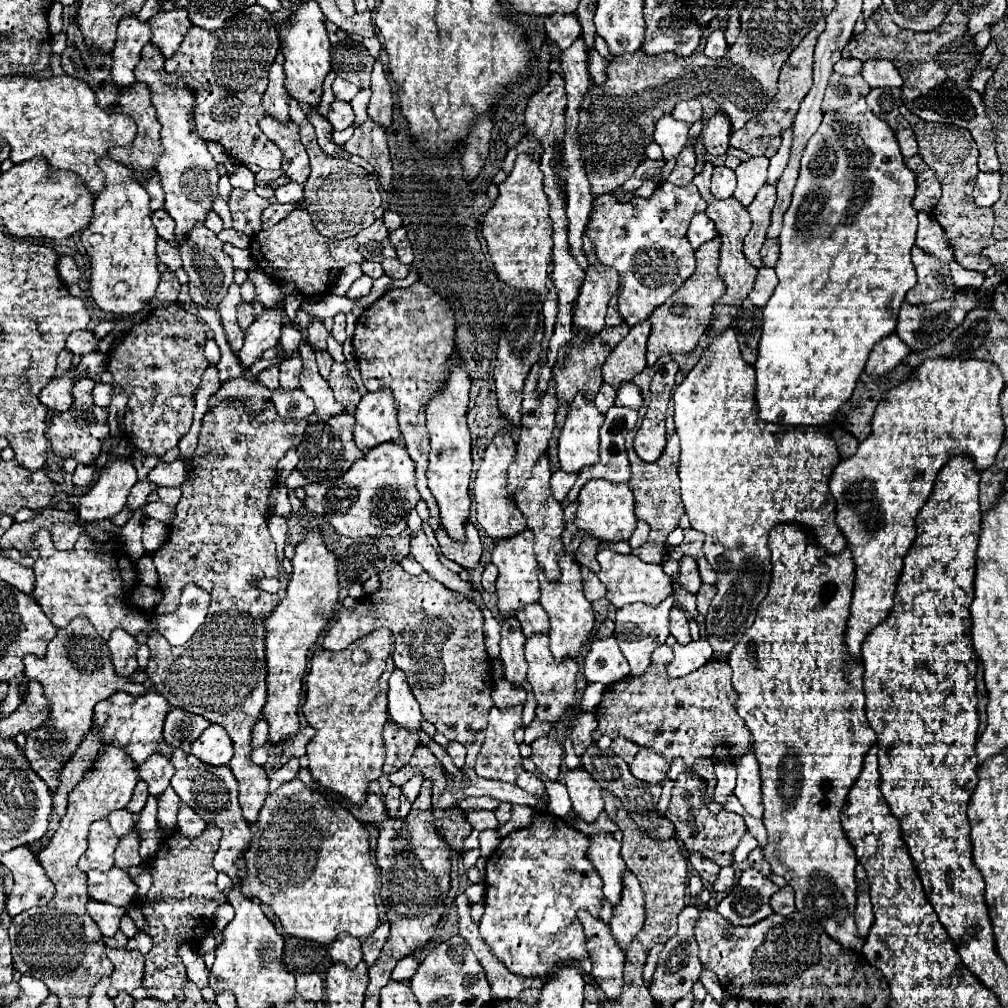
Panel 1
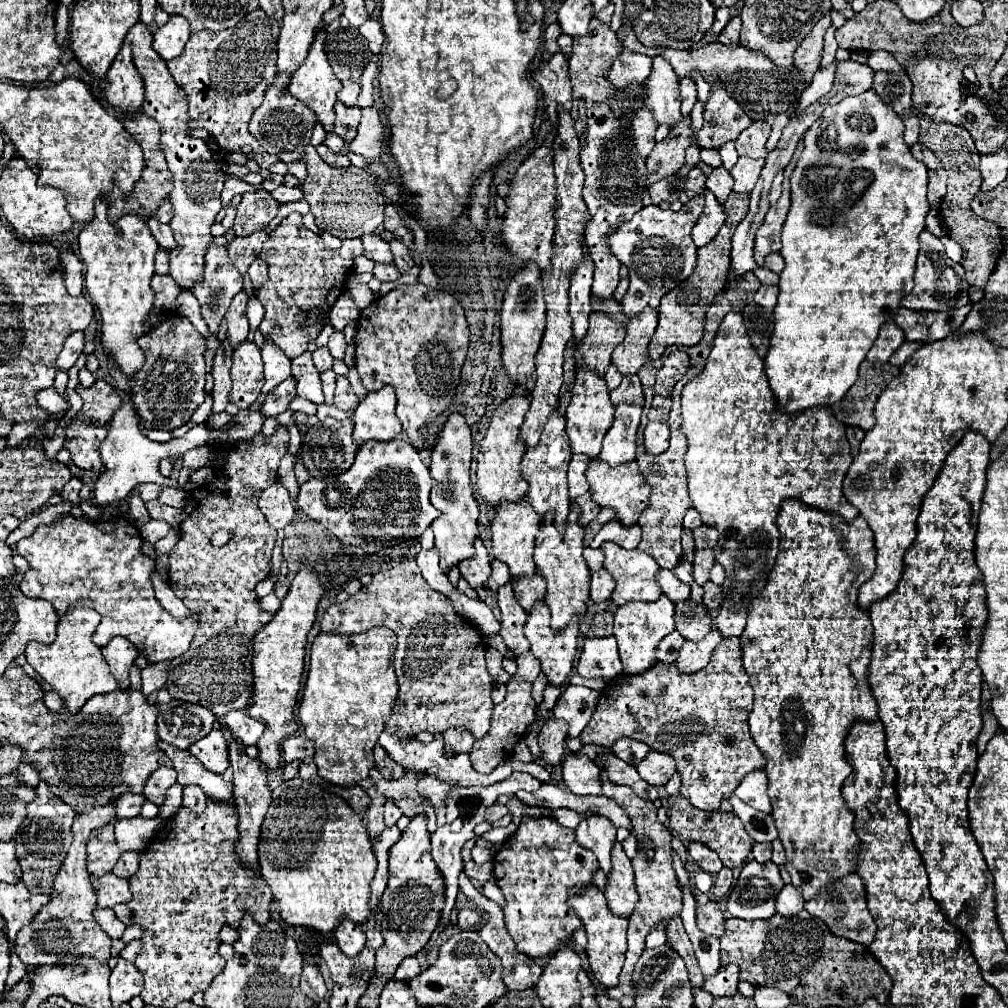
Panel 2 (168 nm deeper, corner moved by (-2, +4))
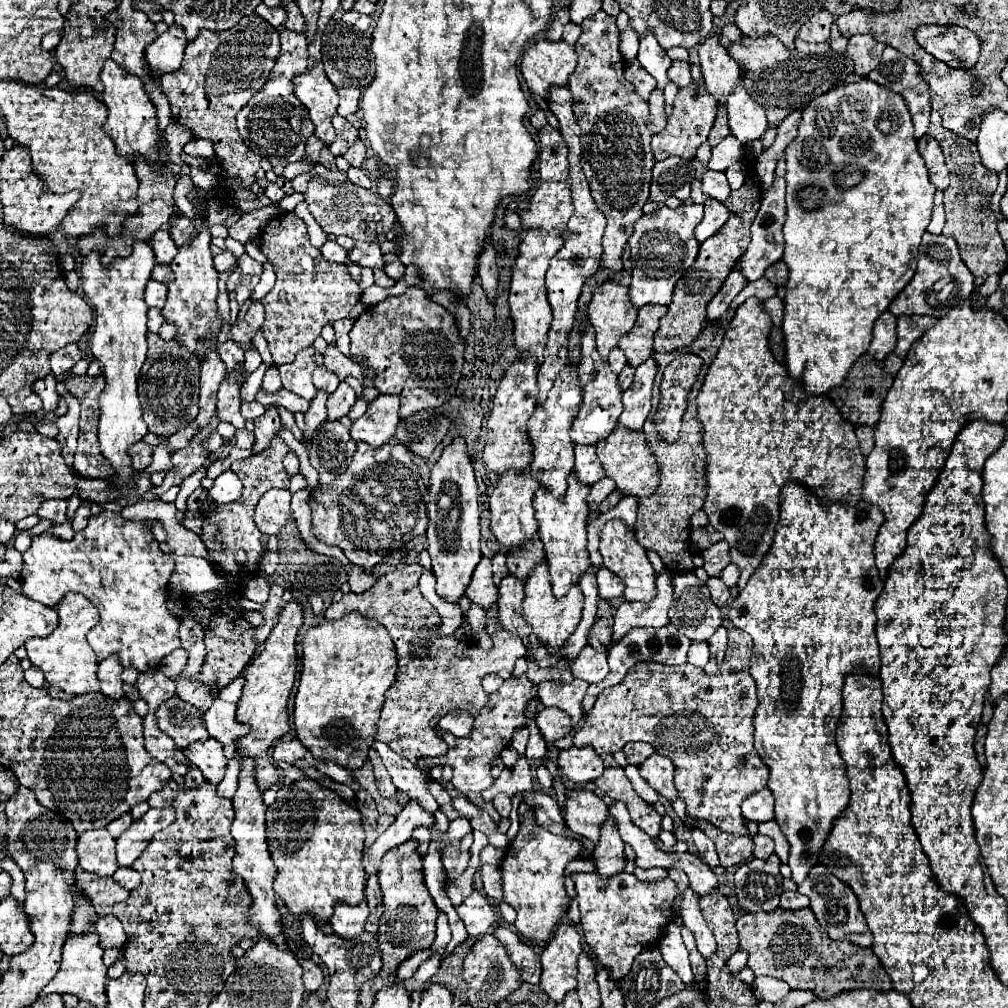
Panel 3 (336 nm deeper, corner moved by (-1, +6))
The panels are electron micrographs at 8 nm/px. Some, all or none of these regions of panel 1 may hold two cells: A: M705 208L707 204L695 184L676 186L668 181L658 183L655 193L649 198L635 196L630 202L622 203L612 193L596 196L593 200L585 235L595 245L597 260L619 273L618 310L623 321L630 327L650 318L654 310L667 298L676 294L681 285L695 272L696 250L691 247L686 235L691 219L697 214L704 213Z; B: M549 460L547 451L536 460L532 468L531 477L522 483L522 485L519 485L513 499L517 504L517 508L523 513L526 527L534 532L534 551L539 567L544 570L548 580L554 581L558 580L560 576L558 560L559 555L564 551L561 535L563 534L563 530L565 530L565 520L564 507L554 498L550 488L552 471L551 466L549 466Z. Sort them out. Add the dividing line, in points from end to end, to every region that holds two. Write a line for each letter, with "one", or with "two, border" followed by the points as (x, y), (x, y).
A: one
B: one

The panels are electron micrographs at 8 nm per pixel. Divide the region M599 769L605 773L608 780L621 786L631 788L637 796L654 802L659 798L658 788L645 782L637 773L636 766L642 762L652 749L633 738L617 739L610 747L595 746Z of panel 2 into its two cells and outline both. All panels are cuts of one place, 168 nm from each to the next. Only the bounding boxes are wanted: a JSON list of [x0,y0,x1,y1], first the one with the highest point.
[[610,737,652,767],[594,745,659,802]]

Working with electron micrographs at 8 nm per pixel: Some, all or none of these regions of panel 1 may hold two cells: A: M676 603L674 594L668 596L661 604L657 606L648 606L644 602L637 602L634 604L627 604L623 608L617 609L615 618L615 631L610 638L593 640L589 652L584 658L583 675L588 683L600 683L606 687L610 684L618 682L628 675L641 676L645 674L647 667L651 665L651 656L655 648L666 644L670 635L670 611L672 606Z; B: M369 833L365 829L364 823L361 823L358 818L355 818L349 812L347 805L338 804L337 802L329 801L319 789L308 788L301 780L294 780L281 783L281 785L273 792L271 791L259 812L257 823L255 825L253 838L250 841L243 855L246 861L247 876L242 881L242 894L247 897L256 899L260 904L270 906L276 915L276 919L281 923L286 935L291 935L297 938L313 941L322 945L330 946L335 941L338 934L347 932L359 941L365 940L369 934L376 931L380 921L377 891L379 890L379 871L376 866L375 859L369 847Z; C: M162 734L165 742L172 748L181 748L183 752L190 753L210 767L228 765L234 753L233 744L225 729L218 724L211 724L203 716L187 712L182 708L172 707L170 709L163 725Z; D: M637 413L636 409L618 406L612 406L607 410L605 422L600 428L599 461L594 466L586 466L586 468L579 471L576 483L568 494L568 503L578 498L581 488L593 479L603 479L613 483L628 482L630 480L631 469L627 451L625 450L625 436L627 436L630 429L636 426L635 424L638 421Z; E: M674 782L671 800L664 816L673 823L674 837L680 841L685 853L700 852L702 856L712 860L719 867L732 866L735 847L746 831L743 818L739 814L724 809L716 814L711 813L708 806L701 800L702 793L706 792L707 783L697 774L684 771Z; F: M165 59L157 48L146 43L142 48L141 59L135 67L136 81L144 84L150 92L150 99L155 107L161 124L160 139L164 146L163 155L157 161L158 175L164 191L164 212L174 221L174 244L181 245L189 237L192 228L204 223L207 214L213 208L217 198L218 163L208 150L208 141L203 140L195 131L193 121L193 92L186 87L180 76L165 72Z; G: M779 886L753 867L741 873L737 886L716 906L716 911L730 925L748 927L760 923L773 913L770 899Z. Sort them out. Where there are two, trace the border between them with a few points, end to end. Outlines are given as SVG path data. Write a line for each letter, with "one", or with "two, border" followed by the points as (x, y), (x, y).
A: two, border (613, 635), (621, 654), (628, 664), (630, 674)
B: one
C: two, border (210, 723), (192, 742), (189, 749), (190, 752)
D: one
E: one
F: one
G: one

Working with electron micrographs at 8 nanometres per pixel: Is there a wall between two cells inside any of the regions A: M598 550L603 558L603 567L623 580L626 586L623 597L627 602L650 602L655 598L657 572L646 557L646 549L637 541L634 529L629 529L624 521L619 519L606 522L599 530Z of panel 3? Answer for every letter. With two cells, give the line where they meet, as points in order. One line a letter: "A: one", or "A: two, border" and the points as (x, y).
A: one

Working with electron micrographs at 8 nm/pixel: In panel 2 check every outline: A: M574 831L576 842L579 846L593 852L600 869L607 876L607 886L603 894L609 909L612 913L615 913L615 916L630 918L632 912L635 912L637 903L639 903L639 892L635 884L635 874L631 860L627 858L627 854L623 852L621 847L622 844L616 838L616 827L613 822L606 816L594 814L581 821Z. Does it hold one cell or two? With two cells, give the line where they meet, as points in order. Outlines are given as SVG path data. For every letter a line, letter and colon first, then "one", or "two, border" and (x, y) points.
A: two, border (618, 841), (611, 848), (611, 868), (608, 877)

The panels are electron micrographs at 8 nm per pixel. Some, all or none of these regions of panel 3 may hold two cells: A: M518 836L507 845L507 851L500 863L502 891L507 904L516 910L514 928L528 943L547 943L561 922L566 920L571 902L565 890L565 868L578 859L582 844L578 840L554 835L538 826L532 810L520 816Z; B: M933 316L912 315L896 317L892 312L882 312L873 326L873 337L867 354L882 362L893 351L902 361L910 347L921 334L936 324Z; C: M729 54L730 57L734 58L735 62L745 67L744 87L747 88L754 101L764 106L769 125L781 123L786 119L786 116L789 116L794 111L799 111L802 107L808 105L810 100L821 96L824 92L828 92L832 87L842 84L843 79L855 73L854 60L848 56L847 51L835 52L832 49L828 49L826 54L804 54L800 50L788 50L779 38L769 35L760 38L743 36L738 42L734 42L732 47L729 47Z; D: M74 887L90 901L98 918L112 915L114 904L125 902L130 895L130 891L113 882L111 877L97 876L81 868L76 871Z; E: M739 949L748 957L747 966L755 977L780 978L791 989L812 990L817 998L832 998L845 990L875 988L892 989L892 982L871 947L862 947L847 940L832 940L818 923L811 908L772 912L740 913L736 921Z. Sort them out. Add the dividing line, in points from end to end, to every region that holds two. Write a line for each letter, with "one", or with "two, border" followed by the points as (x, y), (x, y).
A: one
B: two, border (897, 317), (896, 334), (894, 350)
C: one
D: one
E: one

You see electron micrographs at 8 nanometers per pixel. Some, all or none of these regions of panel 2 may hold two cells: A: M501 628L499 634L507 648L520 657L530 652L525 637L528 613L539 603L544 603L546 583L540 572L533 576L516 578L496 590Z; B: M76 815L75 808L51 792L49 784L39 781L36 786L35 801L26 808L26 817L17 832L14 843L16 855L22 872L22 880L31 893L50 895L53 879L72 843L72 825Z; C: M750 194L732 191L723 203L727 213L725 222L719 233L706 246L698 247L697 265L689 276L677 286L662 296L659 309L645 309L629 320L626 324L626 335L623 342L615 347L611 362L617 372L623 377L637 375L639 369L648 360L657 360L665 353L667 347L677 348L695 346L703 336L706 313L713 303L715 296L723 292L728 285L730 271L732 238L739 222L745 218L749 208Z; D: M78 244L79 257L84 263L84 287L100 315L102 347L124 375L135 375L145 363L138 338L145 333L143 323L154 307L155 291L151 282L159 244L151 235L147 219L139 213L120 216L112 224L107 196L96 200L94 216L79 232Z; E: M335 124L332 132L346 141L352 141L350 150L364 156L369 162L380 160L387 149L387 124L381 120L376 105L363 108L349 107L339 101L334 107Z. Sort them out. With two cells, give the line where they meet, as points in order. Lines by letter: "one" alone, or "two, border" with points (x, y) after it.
A: two, border (511, 581), (510, 584), (514, 598), (527, 613)
B: one
C: two, border (658, 309), (657, 325), (647, 347), (647, 354), (650, 359)
D: one
E: two, border (362, 110), (354, 138), (351, 140)

